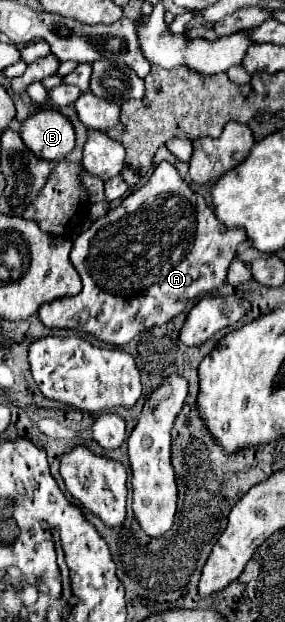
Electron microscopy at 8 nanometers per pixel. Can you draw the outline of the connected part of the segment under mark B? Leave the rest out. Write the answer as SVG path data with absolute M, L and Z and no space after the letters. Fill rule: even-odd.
M42 108L24 120L20 136L40 158L62 162L74 150L74 126L56 108Z

